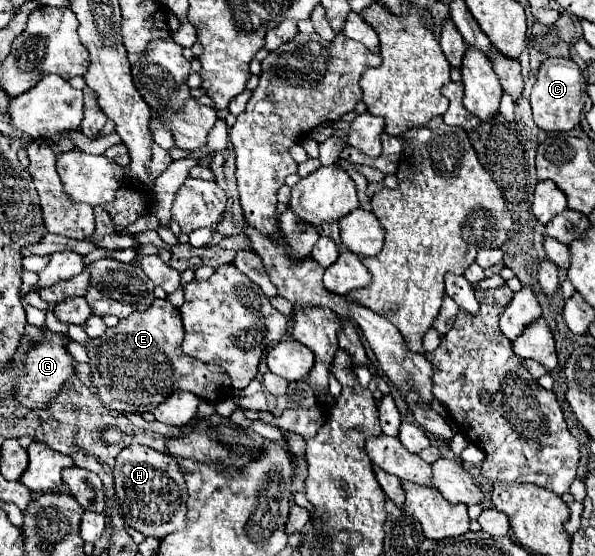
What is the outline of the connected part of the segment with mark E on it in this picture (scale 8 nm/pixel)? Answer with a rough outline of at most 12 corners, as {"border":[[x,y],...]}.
{"border":[[156,299],[90,341],[96,397],[152,411],[174,391],[210,403],[228,373],[184,355],[180,311]]}

